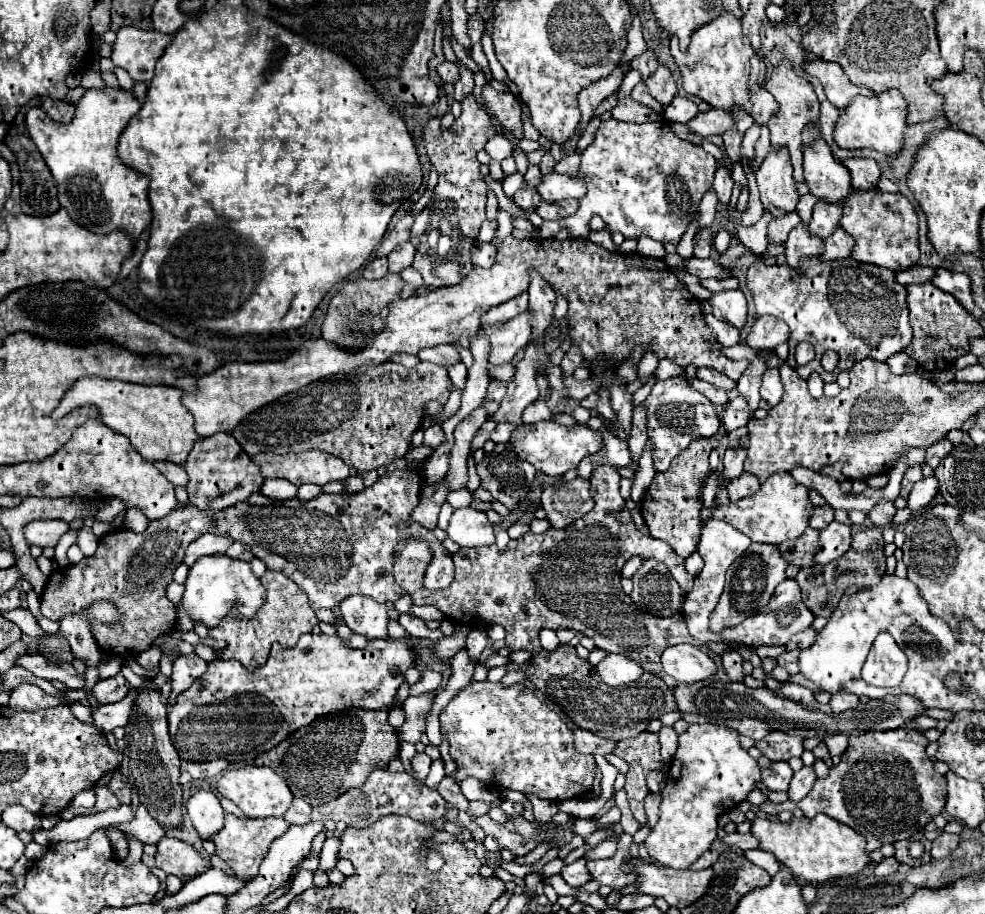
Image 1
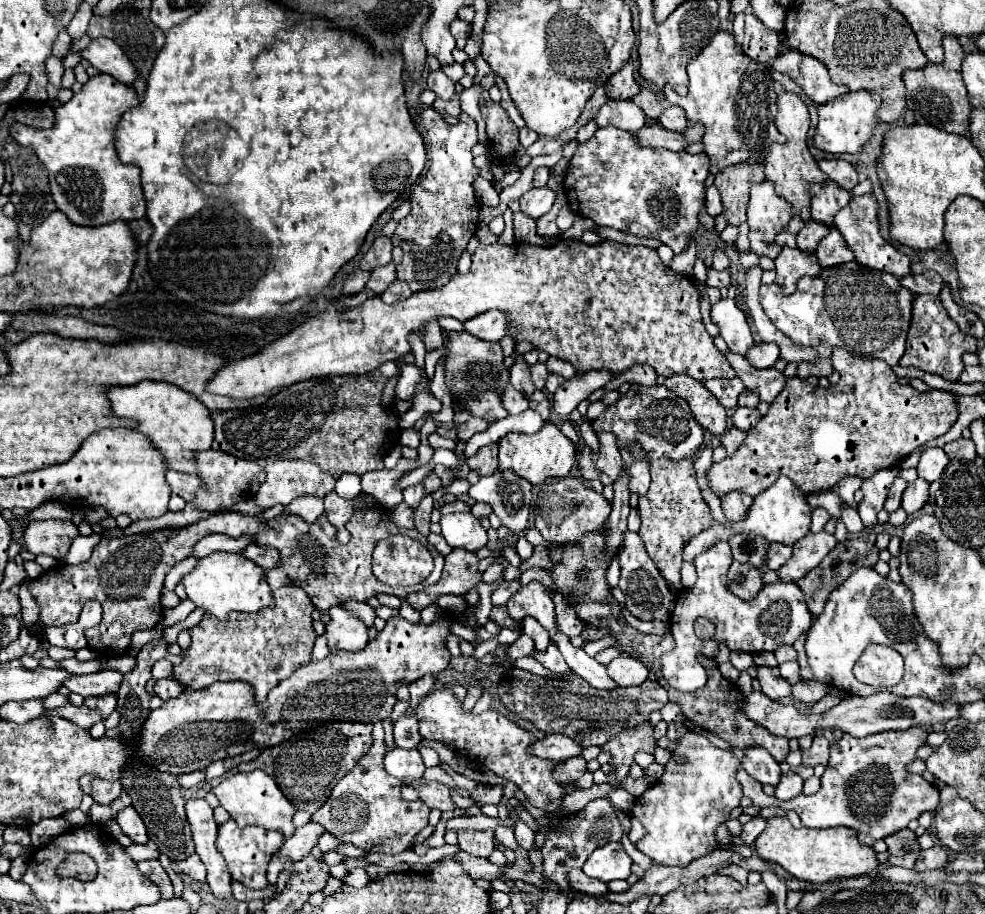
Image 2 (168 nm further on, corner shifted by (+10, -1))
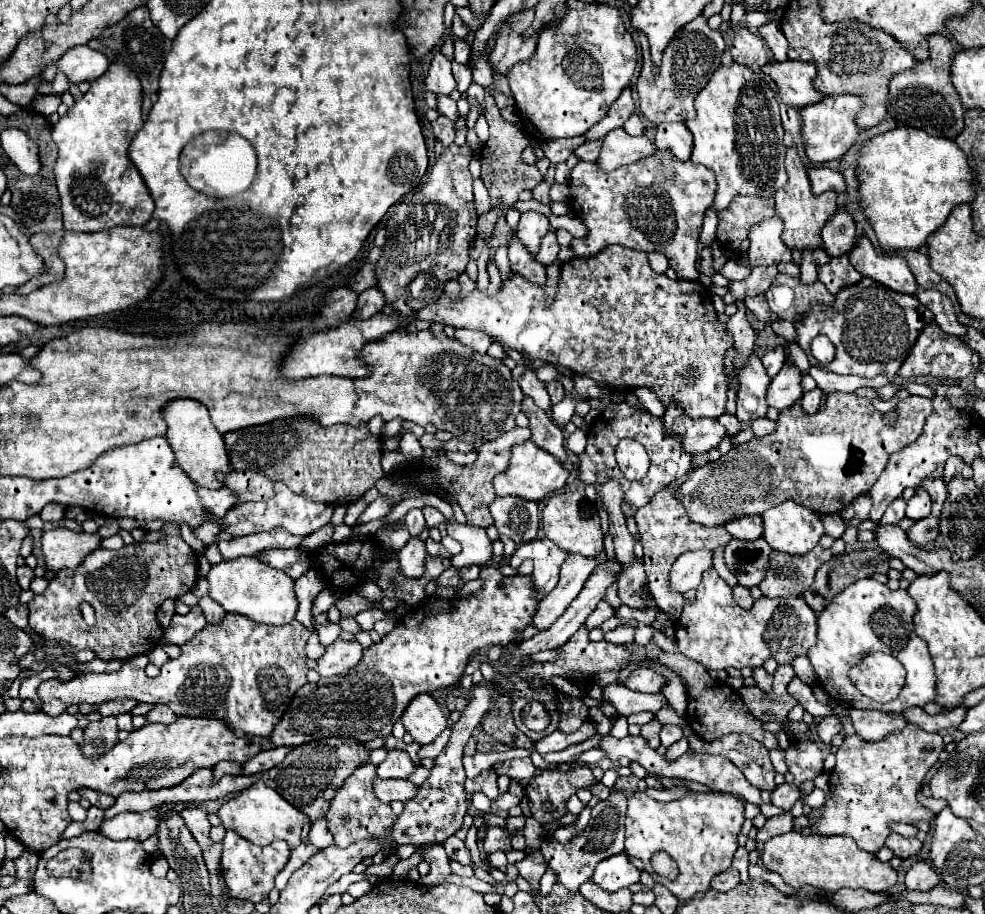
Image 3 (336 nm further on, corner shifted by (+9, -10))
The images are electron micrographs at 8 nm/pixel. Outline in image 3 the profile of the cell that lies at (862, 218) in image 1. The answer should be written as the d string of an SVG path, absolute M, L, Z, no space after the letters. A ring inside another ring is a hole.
M859 235L851 253L849 253L851 265L865 277L871 277L873 281L901 293L915 295L917 293L917 283L915 277L907 265L907 261L899 255L887 257L875 251L873 243L865 237Z

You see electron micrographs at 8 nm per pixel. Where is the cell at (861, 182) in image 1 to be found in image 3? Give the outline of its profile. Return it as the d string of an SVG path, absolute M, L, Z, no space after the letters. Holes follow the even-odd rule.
M827 167L809 169L809 179L811 179L811 187L815 195L829 191L829 189L833 189L835 193L845 193L845 187L847 187L845 177L839 171L833 171Z

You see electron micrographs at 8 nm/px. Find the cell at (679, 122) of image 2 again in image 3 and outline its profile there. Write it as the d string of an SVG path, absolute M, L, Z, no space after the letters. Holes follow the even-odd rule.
M661 123L657 127L655 143L659 149L669 149L679 161L689 161L691 147L693 147L693 135L689 135L689 129L685 123Z

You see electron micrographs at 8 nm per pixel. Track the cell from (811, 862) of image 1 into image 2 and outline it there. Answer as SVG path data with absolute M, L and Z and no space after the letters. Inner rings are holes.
M770 818L768 828L756 838L756 852L762 860L780 864L790 876L812 882L824 884L834 878L856 878L872 874L878 868L876 852L860 844L856 830L852 828L794 828L788 818Z

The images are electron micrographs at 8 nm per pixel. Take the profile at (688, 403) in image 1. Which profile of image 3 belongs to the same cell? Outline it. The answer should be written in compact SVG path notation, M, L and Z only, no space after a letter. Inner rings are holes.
M611 403L589 427L587 431L587 447L583 451L583 455L579 455L579 473L581 473L581 481L583 483L603 483L609 477L615 477L625 493L625 515L631 517L635 515L637 509L641 509L643 505L647 505L651 501L651 497L667 483L671 481L679 481L683 479L689 471L693 469L693 457L689 453L685 453L683 445L681 445L681 437L677 435L665 435L665 425L663 419L653 417L651 413L631 407L627 403ZM631 437L635 441L639 441L651 459L651 469L647 473L645 479L641 481L629 481L625 479L625 475L619 471L617 463L615 463L615 447L621 439Z

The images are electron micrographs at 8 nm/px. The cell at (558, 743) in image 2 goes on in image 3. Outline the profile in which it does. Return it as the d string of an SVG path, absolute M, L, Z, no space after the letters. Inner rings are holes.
M531 757L495 763L495 771L497 771L499 775L507 775L507 777L511 777L511 779L515 779L515 781L521 781L521 783L531 781L531 779L539 773L539 769L533 765Z

